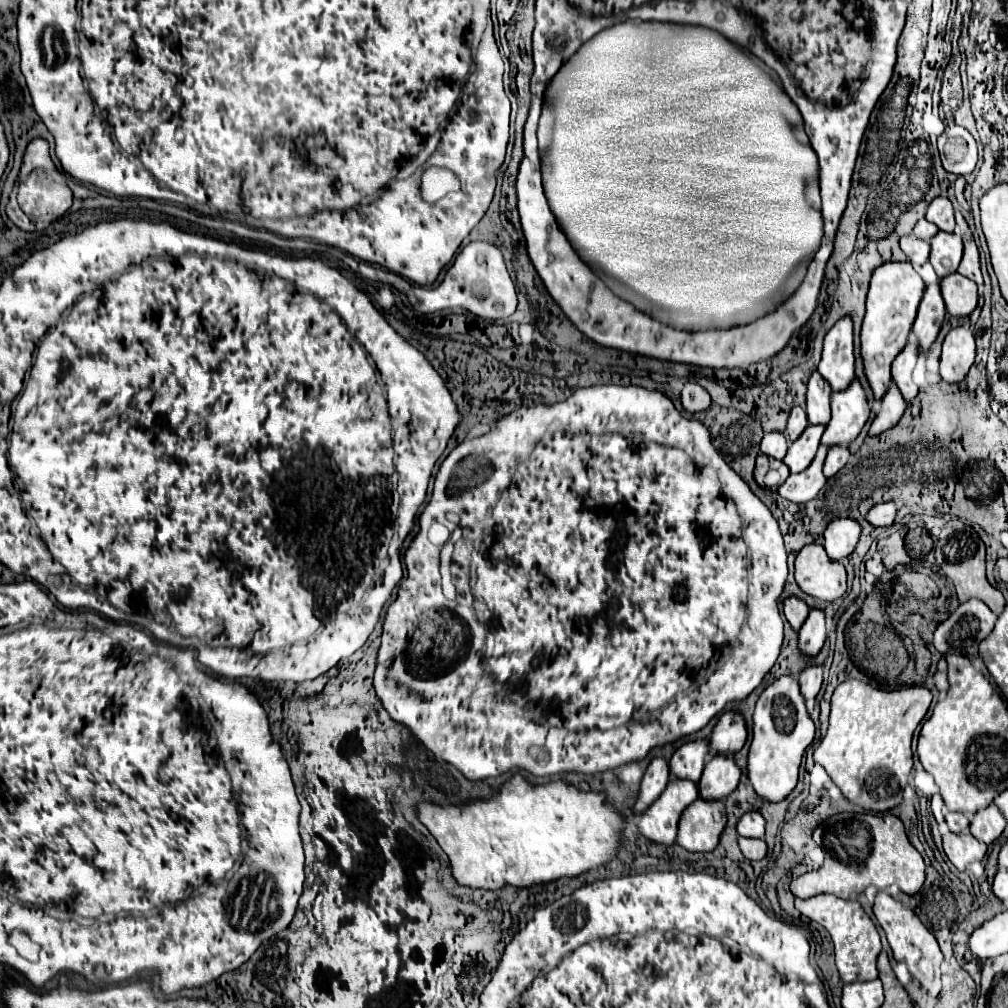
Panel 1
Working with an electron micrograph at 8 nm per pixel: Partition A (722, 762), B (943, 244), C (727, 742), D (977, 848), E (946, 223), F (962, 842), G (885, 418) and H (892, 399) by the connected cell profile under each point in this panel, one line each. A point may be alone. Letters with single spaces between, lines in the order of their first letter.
A
B
C
D F
E
G H

